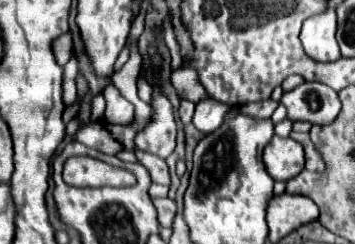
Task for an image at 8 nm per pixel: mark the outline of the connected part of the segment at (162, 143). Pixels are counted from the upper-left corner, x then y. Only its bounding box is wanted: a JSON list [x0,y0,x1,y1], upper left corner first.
[135,90,176,156]

